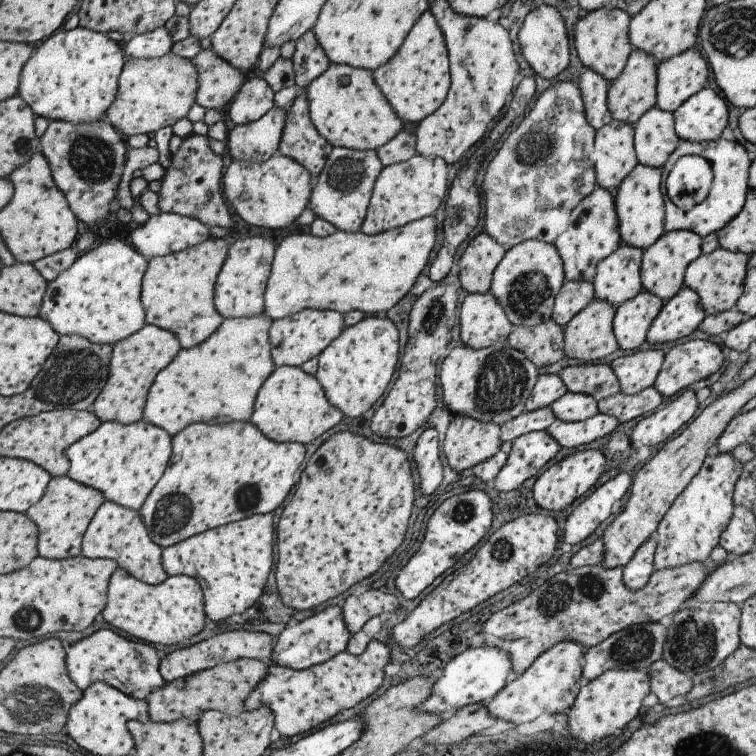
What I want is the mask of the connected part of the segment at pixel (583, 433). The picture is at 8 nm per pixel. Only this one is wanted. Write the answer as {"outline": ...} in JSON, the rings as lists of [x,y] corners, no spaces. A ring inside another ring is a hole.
{"outline":[[[598,412],[585,421],[567,423],[556,419],[547,431],[561,448],[578,448],[613,433],[619,423],[615,416]]]}

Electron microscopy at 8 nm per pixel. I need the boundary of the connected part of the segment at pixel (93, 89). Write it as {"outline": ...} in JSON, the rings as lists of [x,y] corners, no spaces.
{"outline":[[[80,26],[68,31],[60,30],[40,44],[23,66],[17,94],[36,117],[73,123],[104,121],[107,110],[116,98],[119,76],[125,62],[132,57],[160,58],[171,52],[173,44],[165,27],[135,35],[124,44],[112,41],[106,33]]]}

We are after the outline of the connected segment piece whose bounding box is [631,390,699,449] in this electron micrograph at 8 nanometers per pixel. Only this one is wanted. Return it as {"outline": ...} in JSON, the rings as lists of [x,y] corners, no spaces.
{"outline":[[[693,390],[682,392],[676,400],[666,404],[662,410],[644,417],[637,423],[631,434],[634,449],[649,446],[651,449],[664,444],[672,434],[676,434],[690,418],[694,418],[699,402]]]}

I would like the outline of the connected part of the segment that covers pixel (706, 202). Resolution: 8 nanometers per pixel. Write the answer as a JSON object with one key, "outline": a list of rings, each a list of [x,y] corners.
{"outline":[[[722,137],[710,142],[695,143],[680,139],[676,150],[672,152],[670,158],[661,168],[663,180],[669,175],[669,170],[676,164],[676,161],[686,155],[703,156],[712,165],[714,183],[709,190],[708,196],[696,206],[689,209],[677,207],[664,192],[665,202],[665,232],[690,231],[704,238],[712,233],[722,230],[745,205],[746,195],[748,194],[748,179],[751,160],[744,146],[737,141],[728,141]]]}

